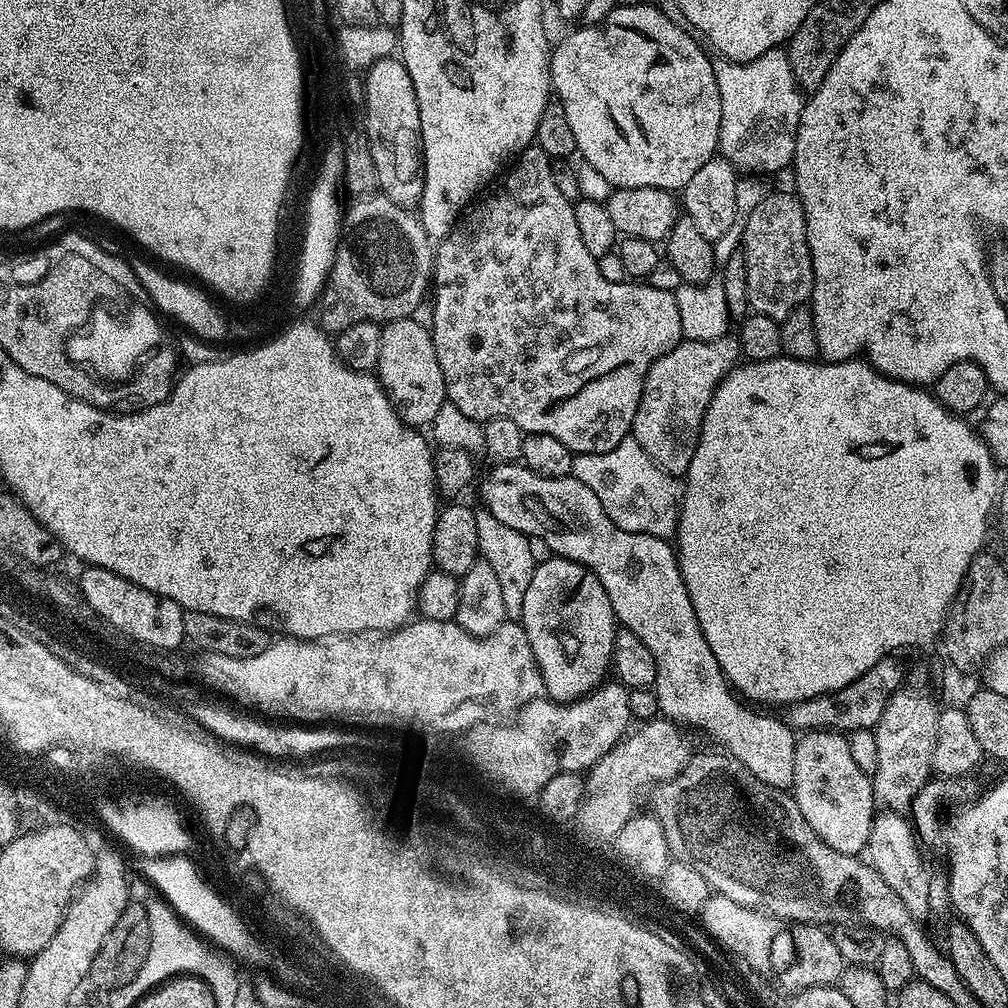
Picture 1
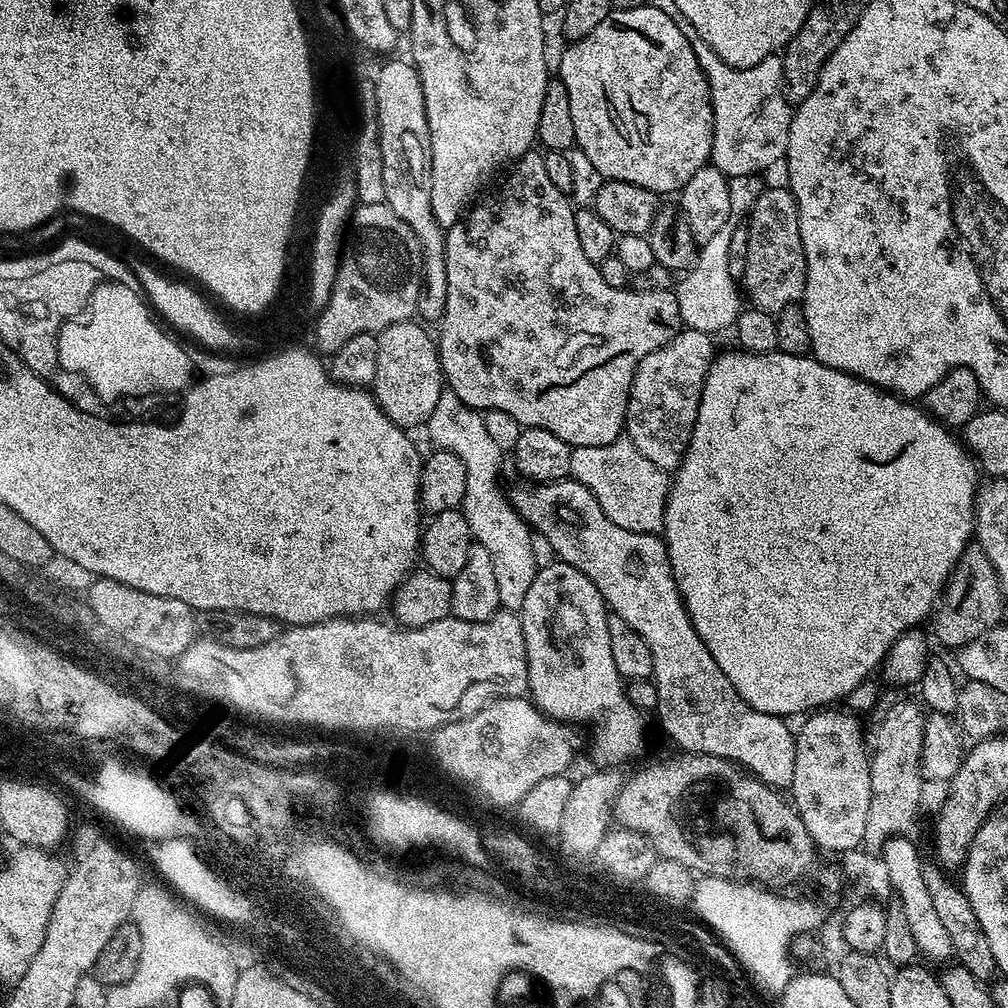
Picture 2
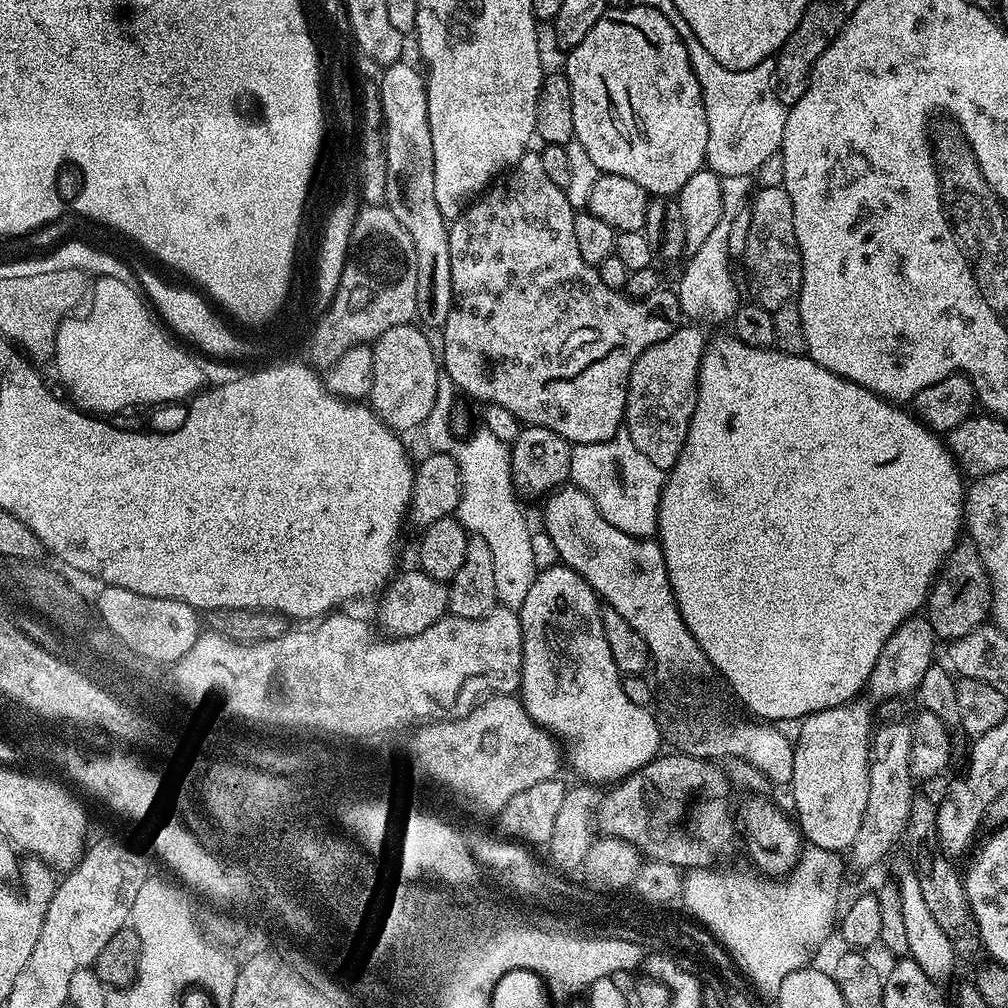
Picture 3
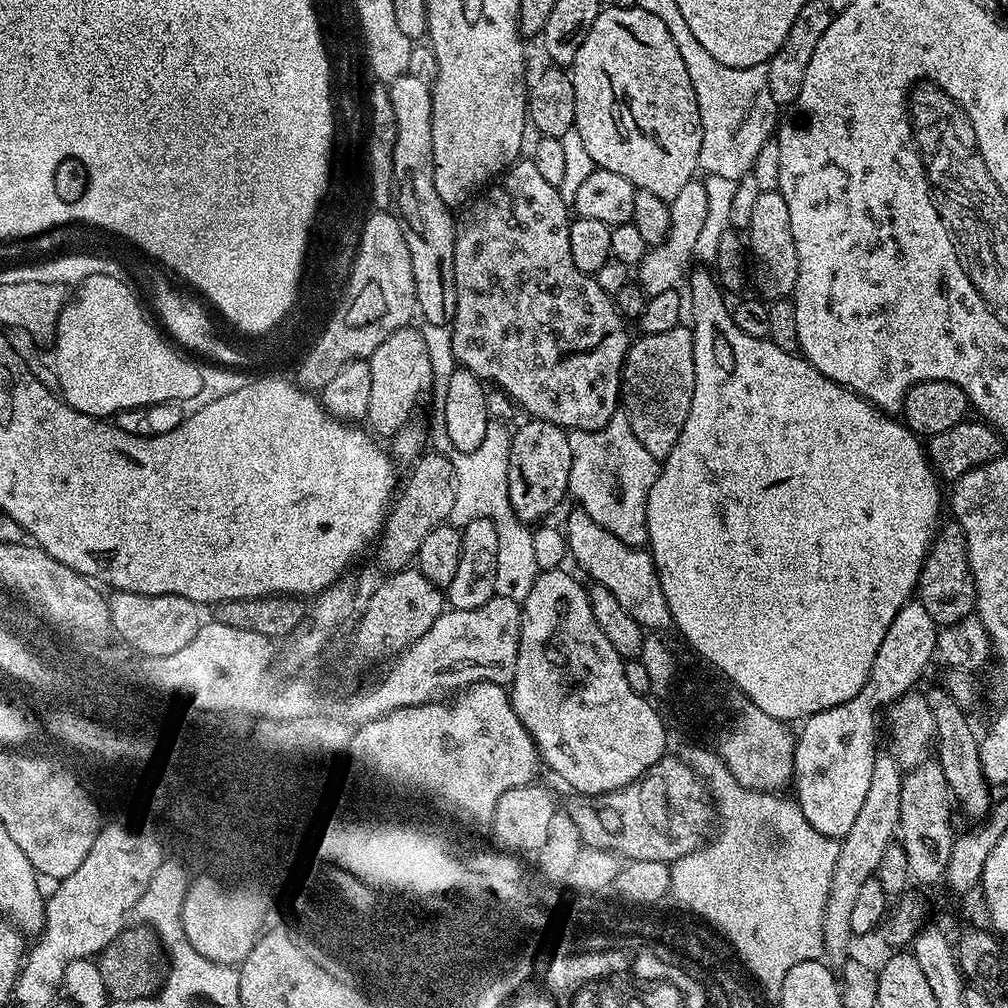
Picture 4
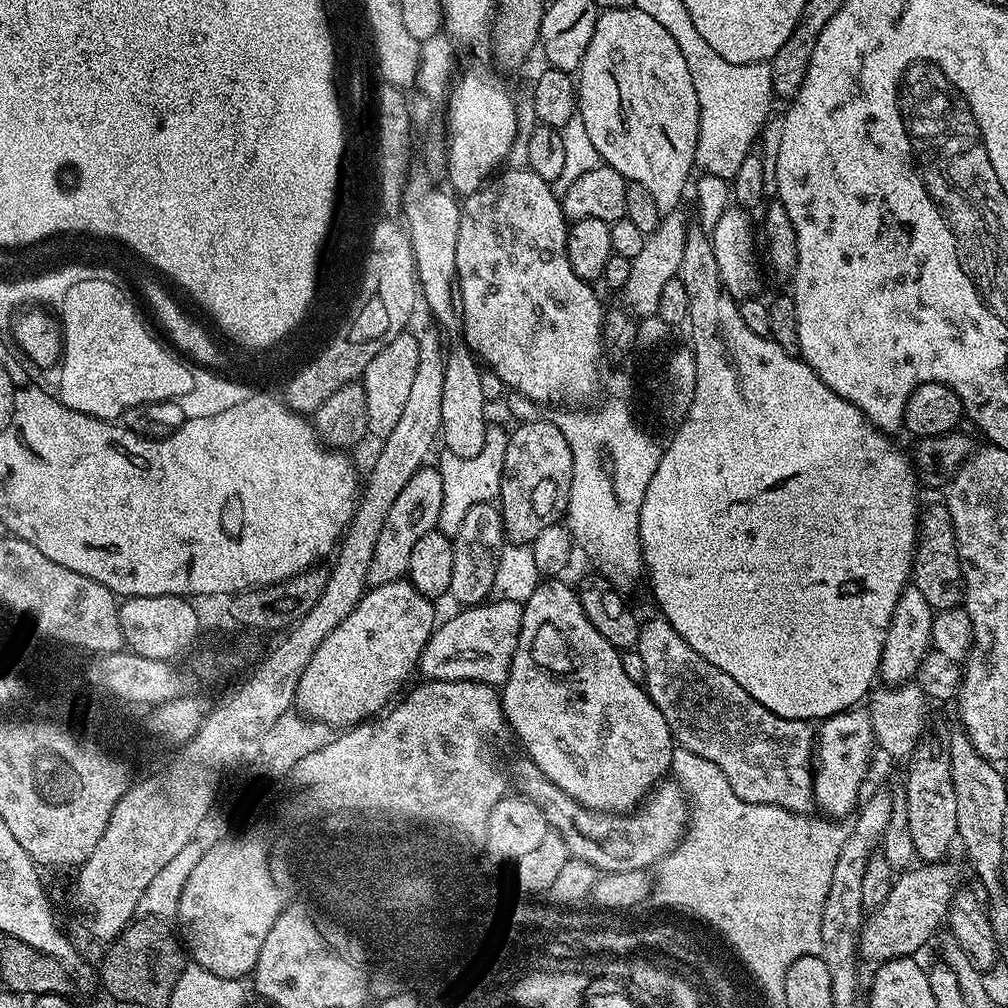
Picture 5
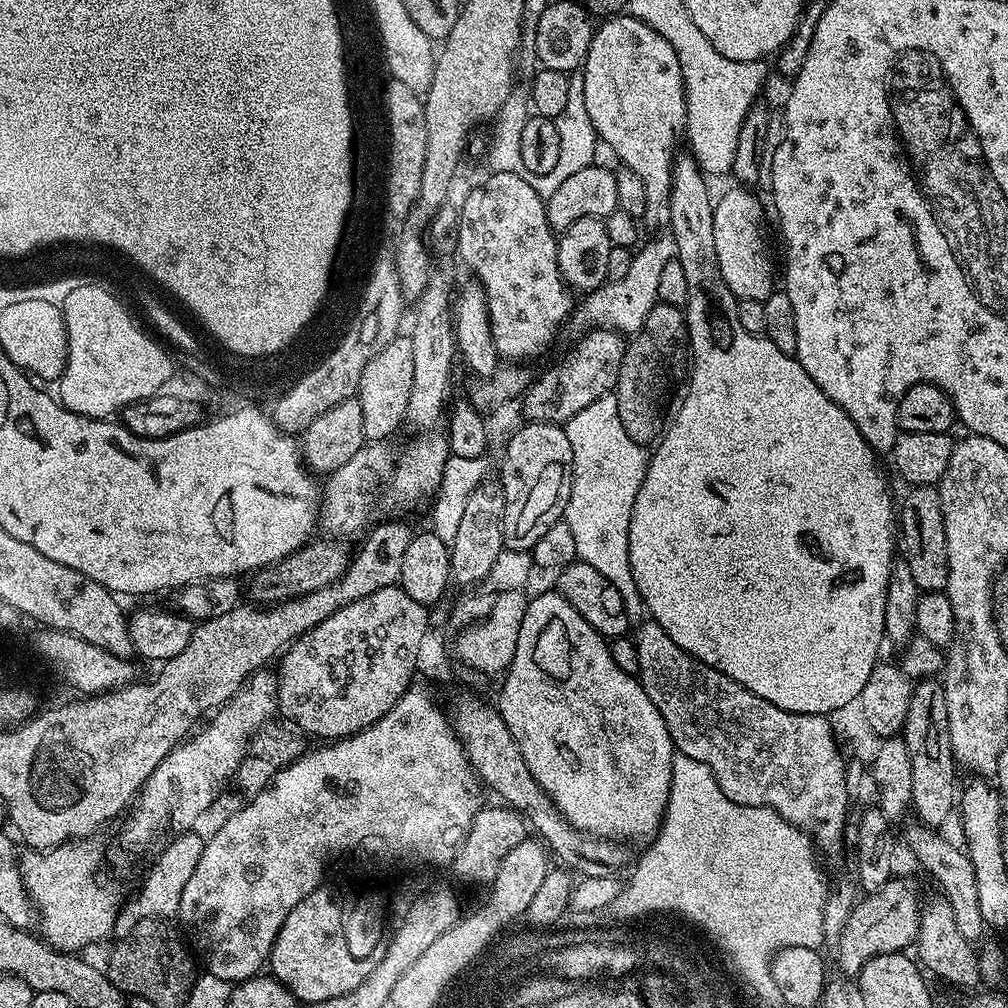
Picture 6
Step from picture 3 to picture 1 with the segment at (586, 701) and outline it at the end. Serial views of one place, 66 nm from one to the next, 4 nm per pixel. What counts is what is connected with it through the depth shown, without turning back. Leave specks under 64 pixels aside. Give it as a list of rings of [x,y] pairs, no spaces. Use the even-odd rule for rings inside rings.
[[[553,555],[551,560],[537,564],[534,574],[530,578],[530,586],[526,586],[526,598],[522,598],[522,614],[518,623],[524,627],[526,638],[530,642],[530,650],[534,650],[534,658],[540,667],[542,682],[544,683],[544,692],[553,700],[567,702],[578,700],[581,696],[592,691],[597,684],[605,679],[604,671],[607,673],[610,668],[612,658],[612,643],[618,631],[618,621],[614,610],[611,608],[610,600],[606,596],[606,591],[602,588],[602,583],[598,578],[584,565],[576,561],[566,560],[561,556]]]

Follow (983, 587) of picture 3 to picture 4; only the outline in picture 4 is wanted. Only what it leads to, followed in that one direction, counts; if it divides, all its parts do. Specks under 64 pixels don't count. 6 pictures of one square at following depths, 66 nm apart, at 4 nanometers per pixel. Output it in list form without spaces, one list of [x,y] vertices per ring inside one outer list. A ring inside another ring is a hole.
[[[944,522],[939,525],[938,535],[920,572],[918,602],[926,606],[930,618],[934,618],[938,626],[961,624],[975,613],[976,587],[968,571],[968,539],[964,537],[960,524]]]

